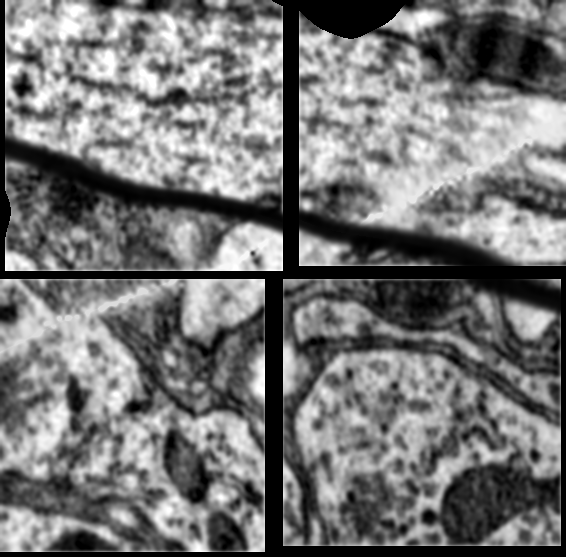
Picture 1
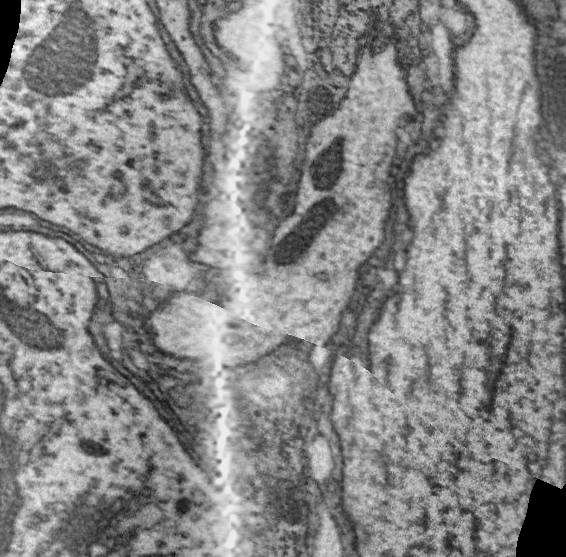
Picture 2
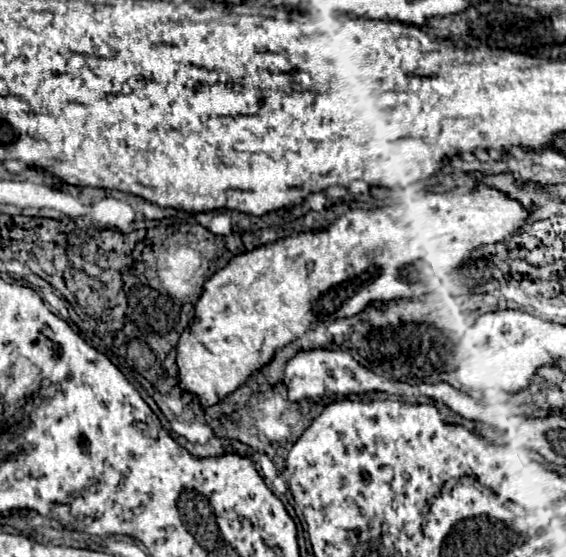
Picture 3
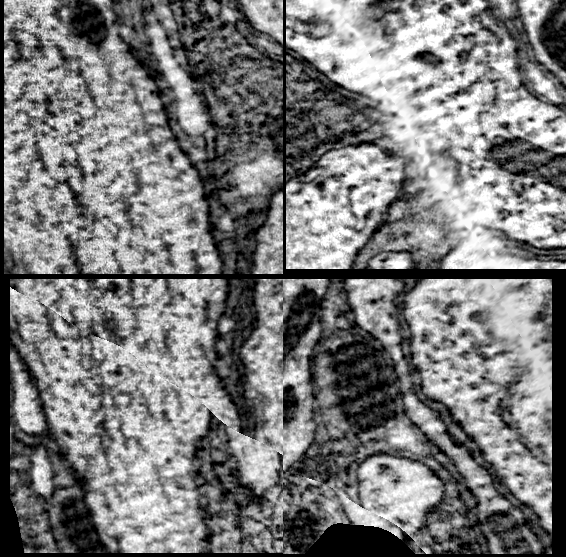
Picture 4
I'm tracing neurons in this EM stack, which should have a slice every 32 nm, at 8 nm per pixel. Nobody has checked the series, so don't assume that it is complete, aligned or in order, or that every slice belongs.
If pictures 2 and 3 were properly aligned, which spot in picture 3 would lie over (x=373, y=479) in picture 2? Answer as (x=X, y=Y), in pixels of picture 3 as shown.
(x=102, y=156)

